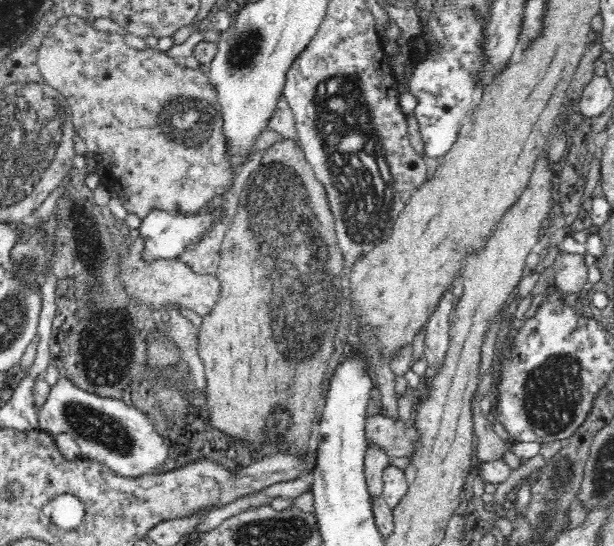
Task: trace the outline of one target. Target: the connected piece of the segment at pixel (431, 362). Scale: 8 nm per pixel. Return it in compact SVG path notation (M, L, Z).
M451 288L442 295L436 310L425 324L425 345L422 358L427 363L430 377L444 364L450 342L450 329L456 299Z

